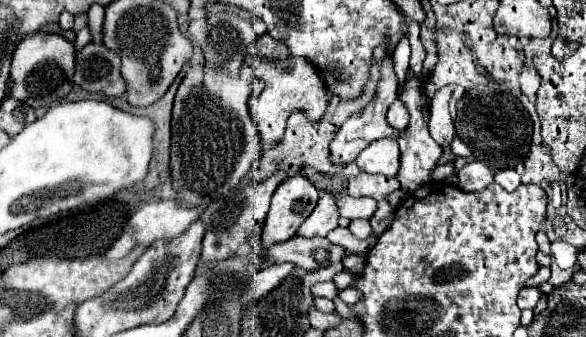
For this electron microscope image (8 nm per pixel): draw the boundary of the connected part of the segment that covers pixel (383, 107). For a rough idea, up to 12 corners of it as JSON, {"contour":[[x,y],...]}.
{"contour":[[391,48],[381,62],[381,82],[363,112],[341,126],[333,162],[355,162],[357,154],[385,136],[399,136],[385,120],[397,94]]}

